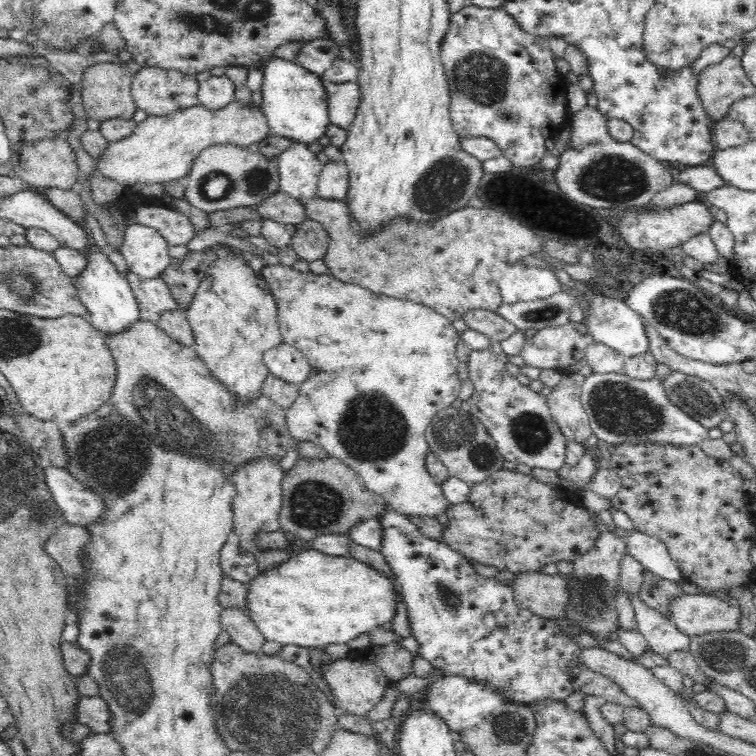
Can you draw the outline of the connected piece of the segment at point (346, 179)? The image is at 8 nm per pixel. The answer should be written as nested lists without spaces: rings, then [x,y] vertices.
[[[324,162],[324,170],[320,174],[318,198],[324,200],[340,200],[348,202],[350,192],[350,168],[346,162]]]

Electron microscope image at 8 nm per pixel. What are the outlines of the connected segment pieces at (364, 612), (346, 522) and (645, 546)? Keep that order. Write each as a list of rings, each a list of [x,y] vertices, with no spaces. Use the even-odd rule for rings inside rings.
[[[298,550],[290,560],[280,562],[268,570],[262,570],[256,578],[248,582],[246,594],[246,614],[260,630],[266,642],[276,642],[280,646],[294,644],[302,648],[324,648],[330,644],[348,644],[360,634],[370,632],[372,628],[382,628],[396,614],[396,596],[392,588],[398,588],[400,582],[390,582],[384,574],[376,572],[368,564],[346,556],[328,556],[318,550]]]
[[[300,458],[284,476],[280,530],[294,542],[310,542],[322,534],[346,534],[356,522],[378,518],[386,500],[366,488],[354,468],[338,458]]]
[[[636,530],[628,534],[626,542],[628,542],[628,556],[636,558],[646,568],[646,572],[654,572],[670,582],[678,582],[682,578],[682,572],[674,564],[668,546],[660,538]]]

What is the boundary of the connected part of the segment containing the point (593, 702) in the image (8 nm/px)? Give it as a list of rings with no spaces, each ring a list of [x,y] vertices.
[[[584,696],[584,704],[582,704],[582,714],[588,718],[594,734],[606,744],[606,748],[612,754],[616,752],[616,740],[614,740],[614,724],[610,724],[604,714],[602,714],[602,706],[606,704],[604,698],[600,696]]]

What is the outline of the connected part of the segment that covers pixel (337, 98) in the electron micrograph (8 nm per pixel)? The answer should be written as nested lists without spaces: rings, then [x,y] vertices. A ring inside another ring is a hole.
[[[322,80],[326,98],[328,98],[328,116],[330,124],[336,124],[342,130],[348,130],[360,108],[360,88],[358,82],[336,84],[330,80]]]

